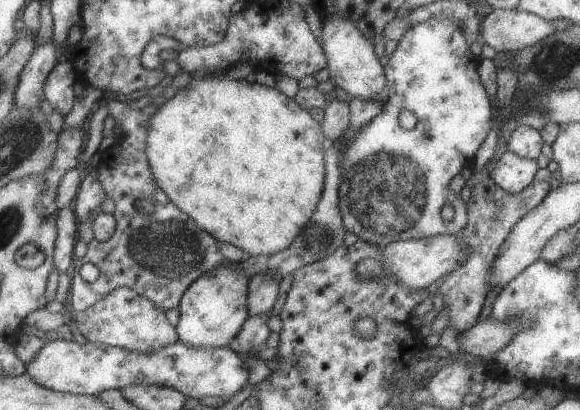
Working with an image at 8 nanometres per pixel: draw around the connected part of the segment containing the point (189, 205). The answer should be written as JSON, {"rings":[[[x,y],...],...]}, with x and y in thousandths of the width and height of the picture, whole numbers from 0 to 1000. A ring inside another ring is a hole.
{"rings":[[[360,180],[333,193],[262,283],[255,373],[274,449],[305,502],[381,590],[457,622],[498,605],[548,507],[562,454],[564,351],[555,302],[478,212]]]}

